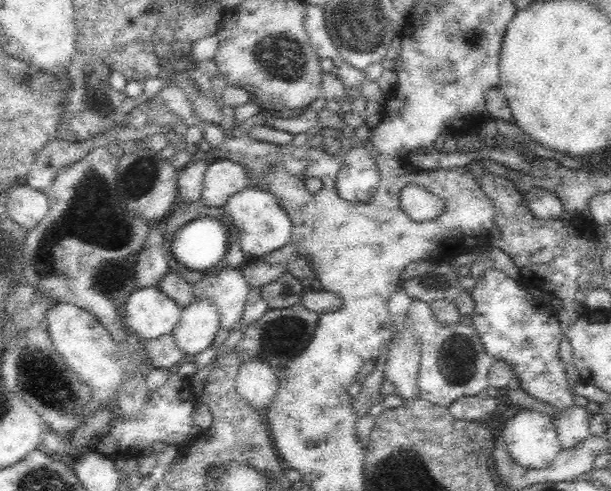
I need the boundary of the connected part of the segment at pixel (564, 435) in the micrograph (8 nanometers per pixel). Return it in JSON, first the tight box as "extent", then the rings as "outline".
{"extent":[554,405,591,450],"outline":[[[578,405],[567,408],[567,410],[558,409],[558,411],[559,413],[554,419],[555,430],[560,447],[562,450],[567,450],[577,446],[579,442],[583,442],[590,435],[591,411]]]}

